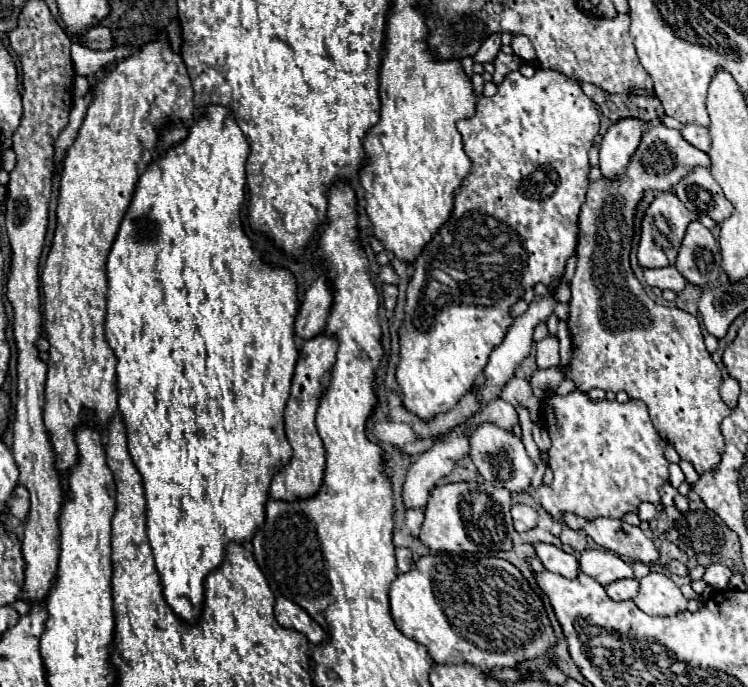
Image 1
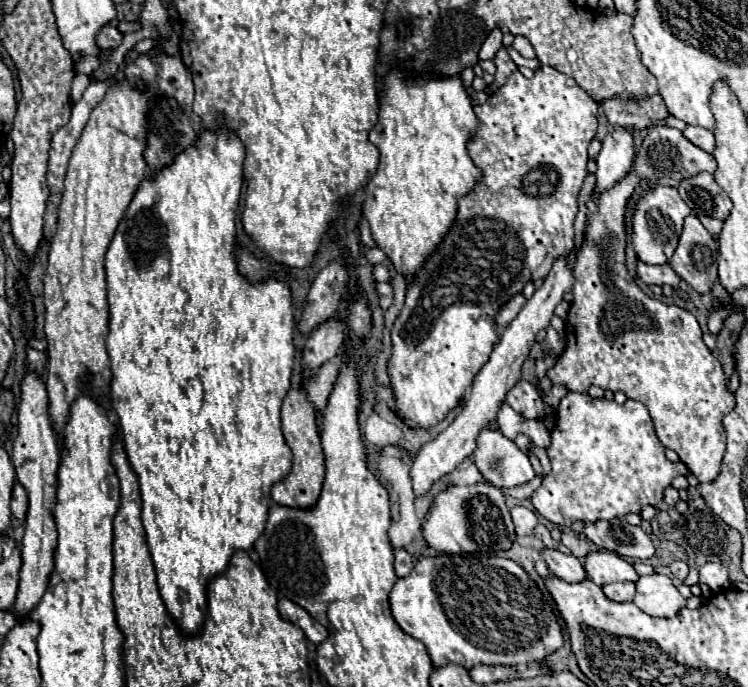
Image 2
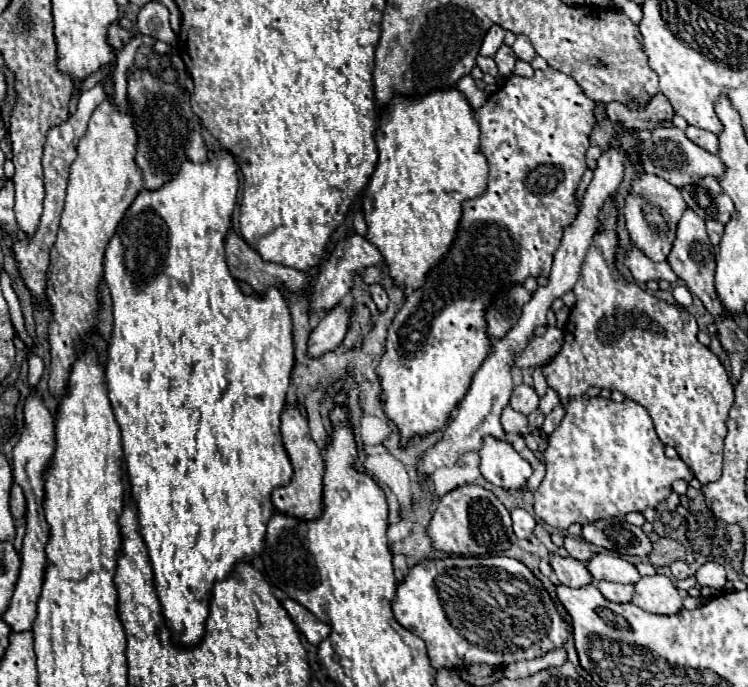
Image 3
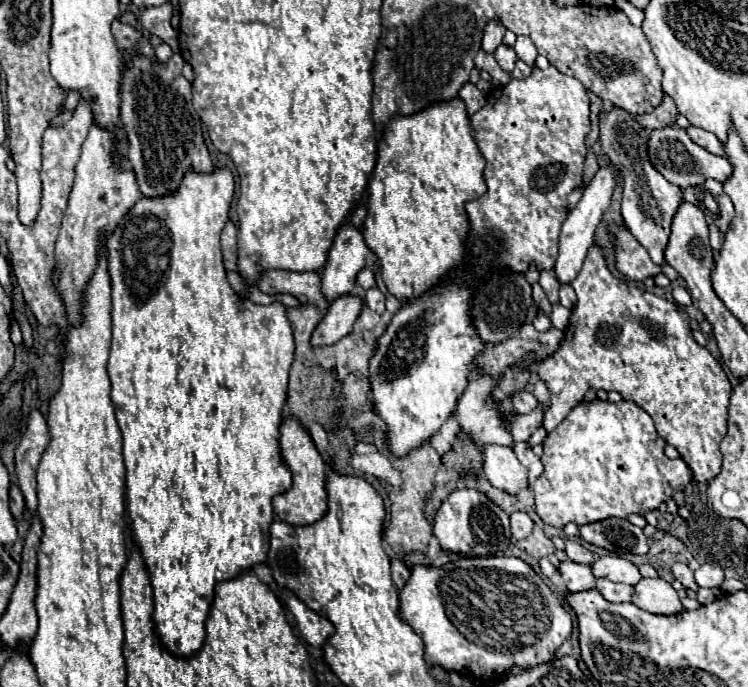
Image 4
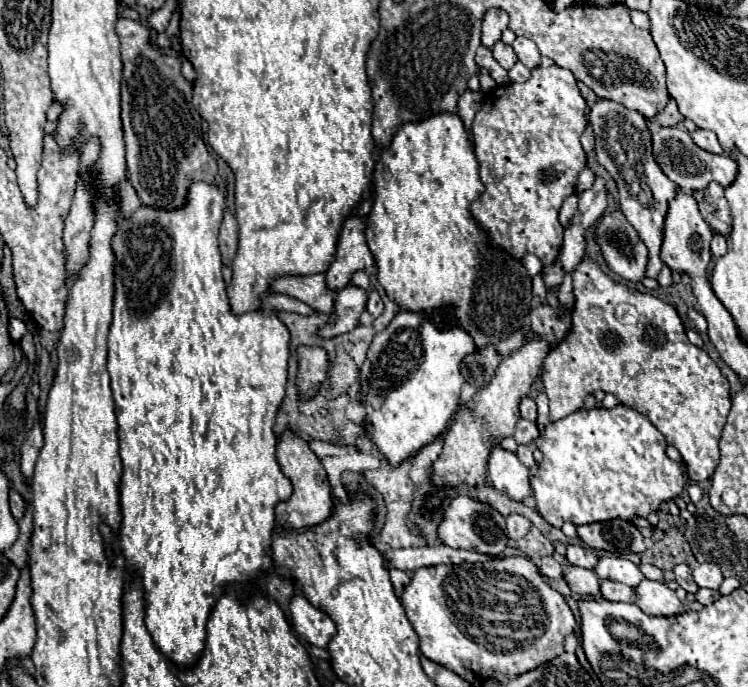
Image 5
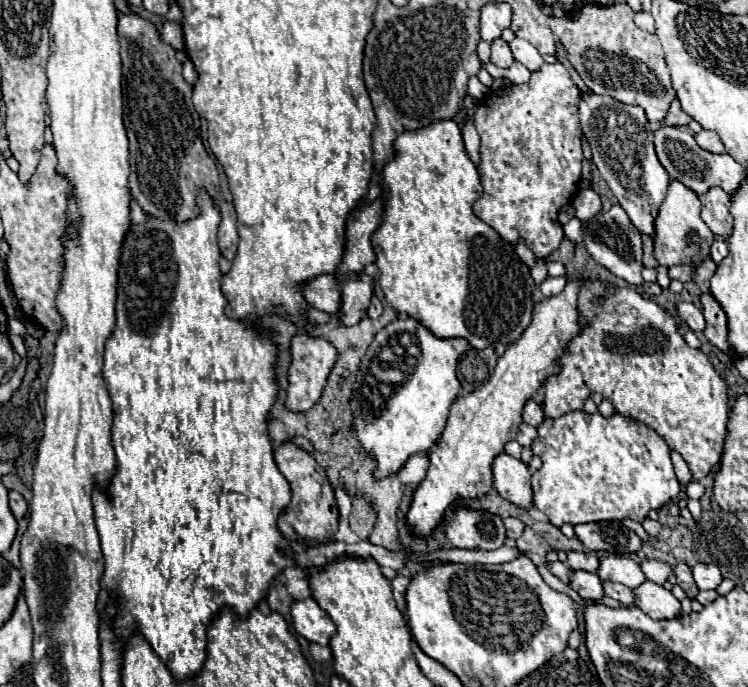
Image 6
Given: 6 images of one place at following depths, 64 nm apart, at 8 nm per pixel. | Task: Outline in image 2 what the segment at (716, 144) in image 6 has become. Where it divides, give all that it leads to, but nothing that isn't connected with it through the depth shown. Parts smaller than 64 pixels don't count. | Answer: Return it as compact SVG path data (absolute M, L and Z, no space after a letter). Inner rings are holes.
M688 126L684 130L684 136L698 148L702 148L704 152L712 152L714 150L714 134L706 128L700 126Z

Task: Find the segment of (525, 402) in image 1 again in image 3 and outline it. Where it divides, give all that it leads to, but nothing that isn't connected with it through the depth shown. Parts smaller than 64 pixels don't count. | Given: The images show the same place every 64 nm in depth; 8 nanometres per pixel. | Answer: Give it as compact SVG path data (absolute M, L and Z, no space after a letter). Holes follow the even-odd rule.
M520 384L514 388L512 396L510 396L510 406L516 410L516 412L522 412L522 414L532 414L536 408L538 408L538 394L532 386L528 384Z

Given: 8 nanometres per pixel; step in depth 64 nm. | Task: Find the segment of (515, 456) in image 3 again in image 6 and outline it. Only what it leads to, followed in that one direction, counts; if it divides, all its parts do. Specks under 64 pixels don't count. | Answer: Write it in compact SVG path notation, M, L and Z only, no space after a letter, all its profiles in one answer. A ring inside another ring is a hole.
M502 452L492 462L492 474L494 474L494 488L502 498L522 508L532 506L530 472L522 460Z

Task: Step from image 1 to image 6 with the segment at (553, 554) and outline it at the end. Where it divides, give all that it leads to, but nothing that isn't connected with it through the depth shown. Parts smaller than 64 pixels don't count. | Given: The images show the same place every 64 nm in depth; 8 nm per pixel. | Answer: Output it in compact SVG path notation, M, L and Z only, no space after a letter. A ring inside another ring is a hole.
M570 572L570 588L586 600L598 600L604 596L602 580L596 572Z

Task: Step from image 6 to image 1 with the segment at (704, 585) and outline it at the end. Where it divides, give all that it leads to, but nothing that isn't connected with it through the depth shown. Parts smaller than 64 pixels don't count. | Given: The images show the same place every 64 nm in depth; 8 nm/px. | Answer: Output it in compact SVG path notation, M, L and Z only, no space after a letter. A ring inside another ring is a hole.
M712 564L706 568L706 574L704 574L704 580L712 586L712 588L718 588L718 590L724 590L728 586L728 580L730 580L732 572L730 568L722 566L722 564Z

